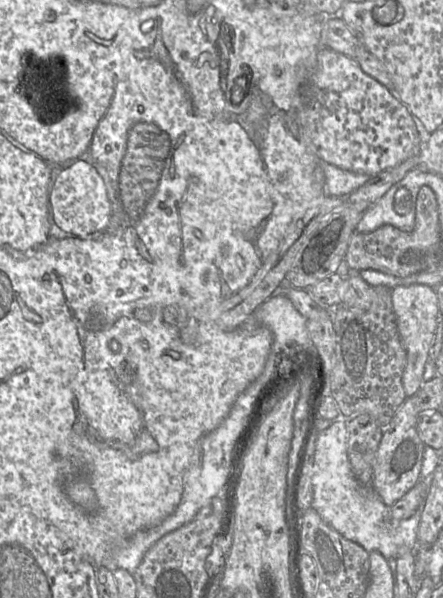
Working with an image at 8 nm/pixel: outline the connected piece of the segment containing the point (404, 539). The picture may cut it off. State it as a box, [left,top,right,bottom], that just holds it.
[311,412,424,559]

